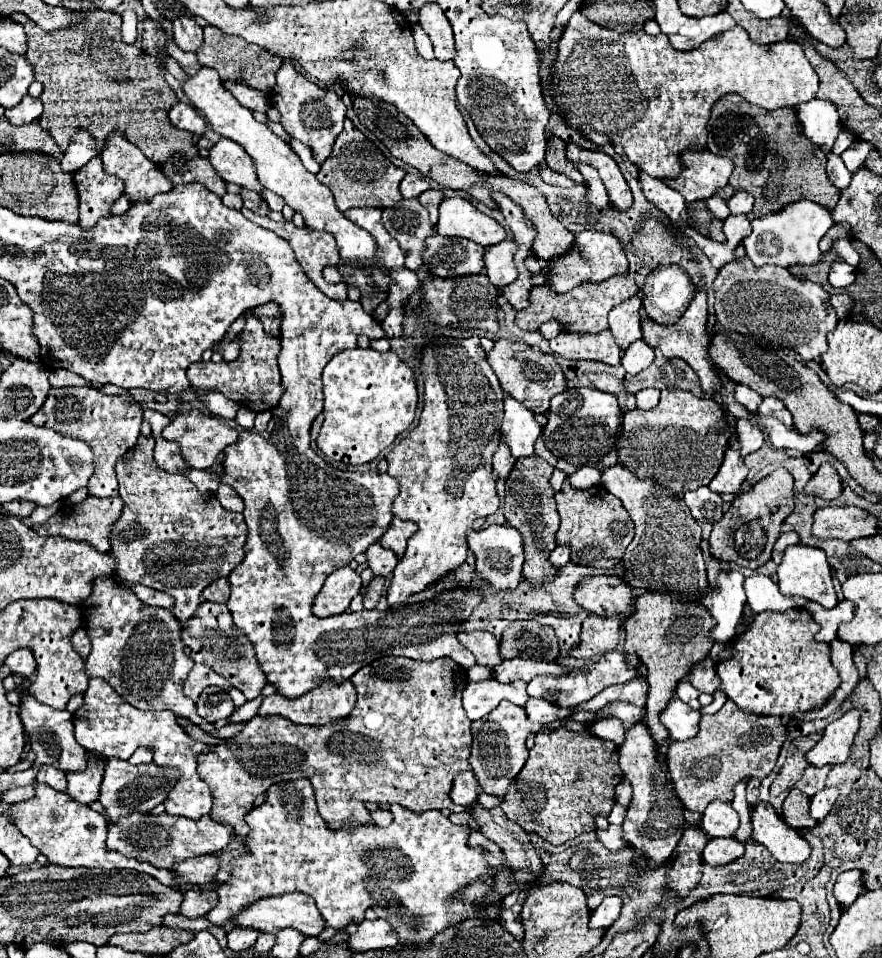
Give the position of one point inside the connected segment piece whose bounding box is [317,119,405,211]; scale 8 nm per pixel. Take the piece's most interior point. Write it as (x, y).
(359, 175)

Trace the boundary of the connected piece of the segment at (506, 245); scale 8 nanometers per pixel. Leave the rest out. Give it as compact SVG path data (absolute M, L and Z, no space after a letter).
M507 239L485 249L483 261L485 261L487 277L499 289L509 285L517 277L517 269L513 265L515 249L517 249L517 245L513 241L507 241Z

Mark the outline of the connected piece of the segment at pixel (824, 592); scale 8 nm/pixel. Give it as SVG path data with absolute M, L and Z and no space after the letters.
M801 543L789 545L783 553L783 561L777 567L777 577L779 577L779 589L787 597L795 597L795 595L805 597L809 601L821 603L823 607L833 607L837 603L837 595L831 581L831 567L821 549L805 547Z

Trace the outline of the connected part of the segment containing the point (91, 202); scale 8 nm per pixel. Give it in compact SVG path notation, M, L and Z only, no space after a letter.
M93 157L85 167L73 173L79 193L79 227L91 229L99 219L111 217L111 205L123 195L123 181L103 173L101 159Z

